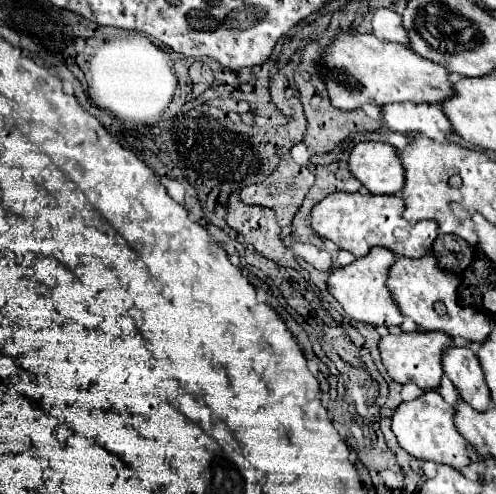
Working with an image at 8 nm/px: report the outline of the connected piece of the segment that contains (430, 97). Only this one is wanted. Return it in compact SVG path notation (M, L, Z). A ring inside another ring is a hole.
M339 31L335 39L321 47L321 61L317 63L319 75L327 87L331 105L335 109L359 109L365 103L373 105L387 105L387 103L441 103L453 93L453 85L449 81L449 71L443 69L441 65L423 59L415 51L411 51L407 45L401 43L391 43L377 39L371 33L349 33L349 31Z

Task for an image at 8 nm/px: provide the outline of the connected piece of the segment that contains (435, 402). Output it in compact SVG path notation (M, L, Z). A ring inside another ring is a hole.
M425 391L421 397L405 401L395 409L391 429L399 441L399 447L403 447L415 459L445 463L455 469L461 469L463 465L469 465L471 459L465 449L465 437L453 425L453 413L455 407L445 403L437 391Z

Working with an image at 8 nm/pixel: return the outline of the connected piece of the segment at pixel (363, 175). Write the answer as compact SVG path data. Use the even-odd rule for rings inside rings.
M357 143L347 163L353 177L373 195L393 195L403 187L403 165L397 157L397 149L387 143Z

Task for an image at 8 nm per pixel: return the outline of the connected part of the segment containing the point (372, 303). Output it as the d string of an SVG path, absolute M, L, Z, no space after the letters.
M375 247L367 255L355 259L353 263L333 269L327 279L329 293L345 309L345 313L349 317L353 317L355 321L369 323L369 325L383 325L383 327L399 327L403 321L403 315L395 307L395 303L387 291L387 285L385 285L387 269L391 267L391 263L395 263L395 255L389 249Z

